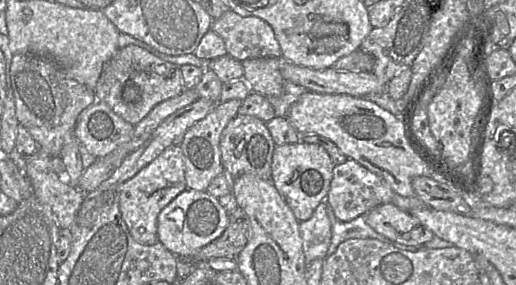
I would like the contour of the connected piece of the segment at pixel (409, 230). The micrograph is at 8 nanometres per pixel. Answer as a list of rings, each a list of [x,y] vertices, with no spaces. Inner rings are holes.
[[[393,203],[379,205],[361,216],[365,216],[366,223],[377,233],[405,245],[422,245],[435,236],[418,219]]]

